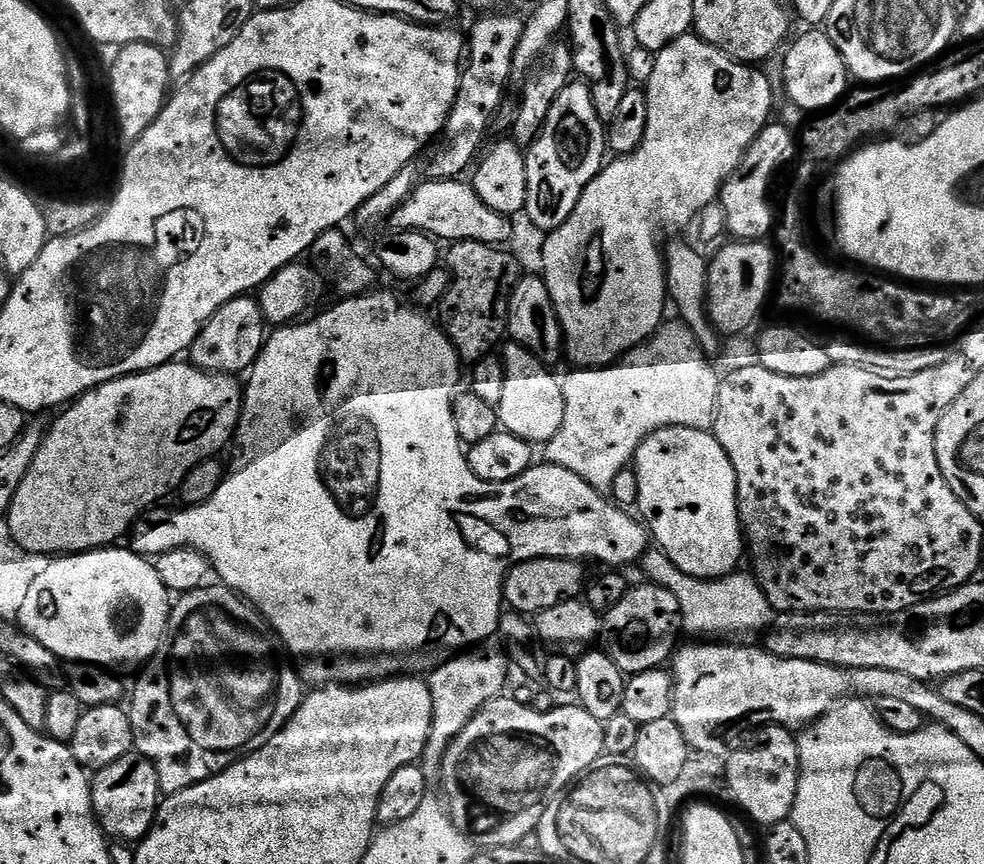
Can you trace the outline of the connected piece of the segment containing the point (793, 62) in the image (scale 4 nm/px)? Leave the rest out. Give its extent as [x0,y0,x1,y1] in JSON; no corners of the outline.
[783,30,850,114]

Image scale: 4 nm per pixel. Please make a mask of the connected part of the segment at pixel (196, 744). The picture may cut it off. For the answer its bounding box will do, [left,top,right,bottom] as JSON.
[126,582,306,796]

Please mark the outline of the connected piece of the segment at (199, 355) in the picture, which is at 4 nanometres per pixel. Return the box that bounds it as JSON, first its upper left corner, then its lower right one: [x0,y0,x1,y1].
[190,294,266,377]

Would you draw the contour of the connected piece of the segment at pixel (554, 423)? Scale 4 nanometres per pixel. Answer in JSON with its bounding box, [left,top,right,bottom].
[498,342,564,446]

